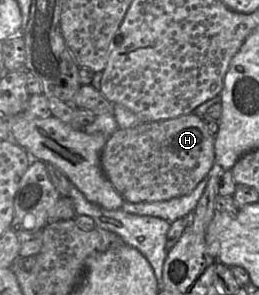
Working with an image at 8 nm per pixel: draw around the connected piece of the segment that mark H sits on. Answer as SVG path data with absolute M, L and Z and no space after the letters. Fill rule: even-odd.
M194 113L188 115L181 115L173 119L159 120L147 123L140 123L130 128L118 128L107 140L103 151L101 153L101 166L109 181L112 183L117 192L130 203L140 202L156 202L169 200L176 197L181 197L190 194L196 186L206 178L215 164L215 135L211 134L205 127L202 121L202 117Z

